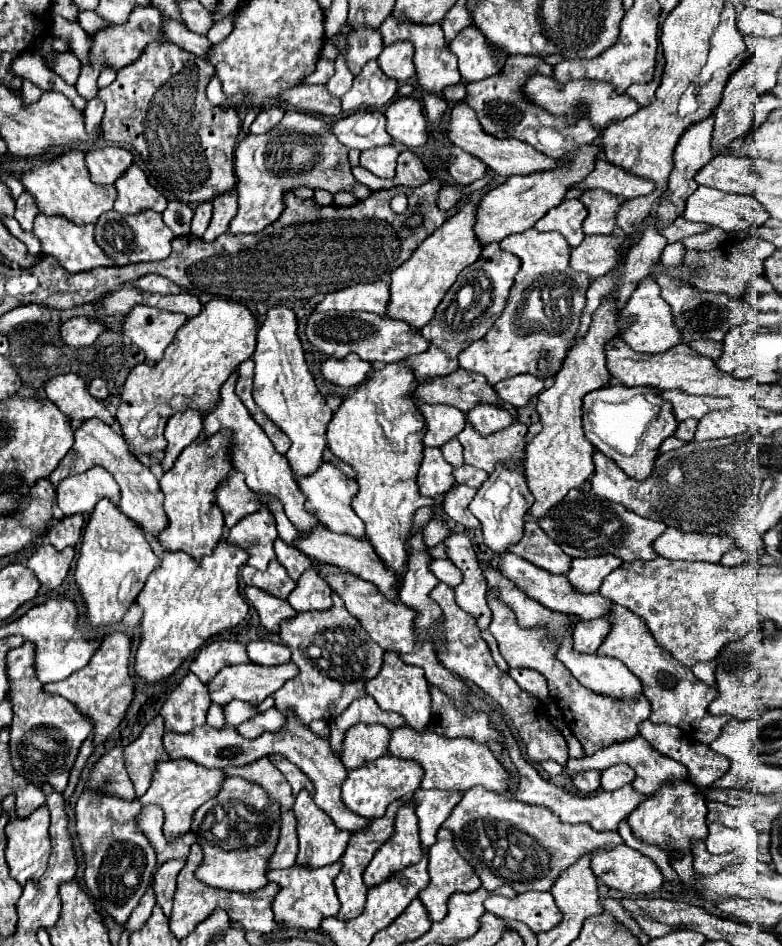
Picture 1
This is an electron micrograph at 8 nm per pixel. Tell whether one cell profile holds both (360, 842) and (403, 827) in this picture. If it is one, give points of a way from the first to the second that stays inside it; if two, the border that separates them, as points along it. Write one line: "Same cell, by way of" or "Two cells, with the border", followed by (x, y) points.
Two cells, with the border (369, 887), (364, 882), (364, 872), (370, 865), (372, 858), (376, 855), (376, 852), (392, 837), (397, 811), (406, 800)

